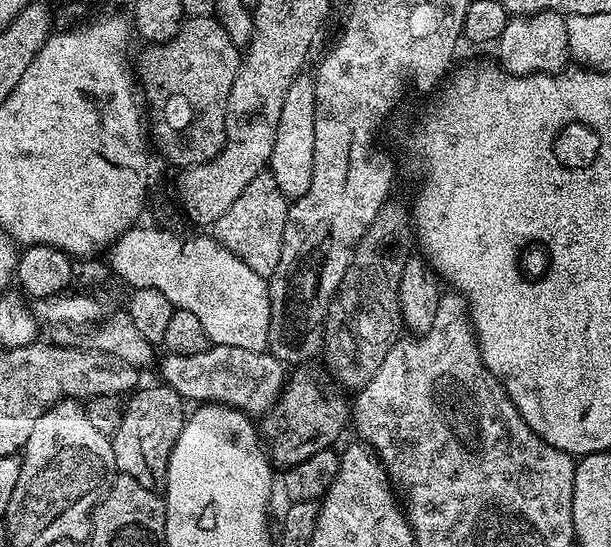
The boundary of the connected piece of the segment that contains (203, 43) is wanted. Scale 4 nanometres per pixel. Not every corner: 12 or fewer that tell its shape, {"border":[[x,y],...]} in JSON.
{"border":[[214,16],[137,56],[175,170],[227,144],[240,49]]}

